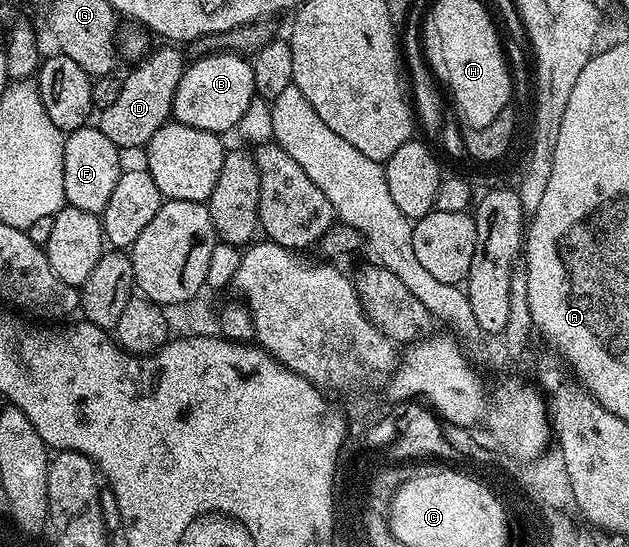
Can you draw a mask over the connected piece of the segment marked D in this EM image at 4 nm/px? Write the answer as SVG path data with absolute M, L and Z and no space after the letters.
M158 45L158 47L149 52L145 56L144 61L137 64L135 71L130 71L124 75L122 79L122 88L118 99L113 105L108 105L108 109L98 111L96 115L96 126L104 133L104 137L108 137L108 141L112 141L120 149L126 147L145 148L152 136L167 123L171 118L170 110L172 109L172 101L176 97L176 85L180 85L180 77L186 72L188 59L181 55L179 48L174 45Z

